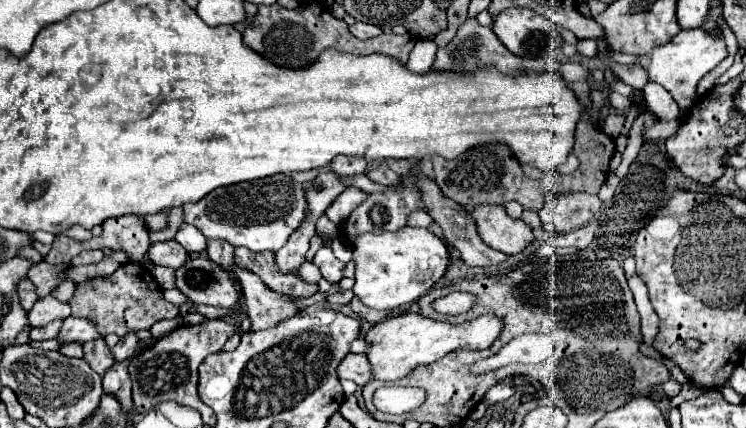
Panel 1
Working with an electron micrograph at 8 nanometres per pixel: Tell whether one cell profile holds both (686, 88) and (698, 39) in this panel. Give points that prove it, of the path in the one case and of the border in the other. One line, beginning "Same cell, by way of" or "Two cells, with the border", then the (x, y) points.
Same cell, by way of (696, 64)

